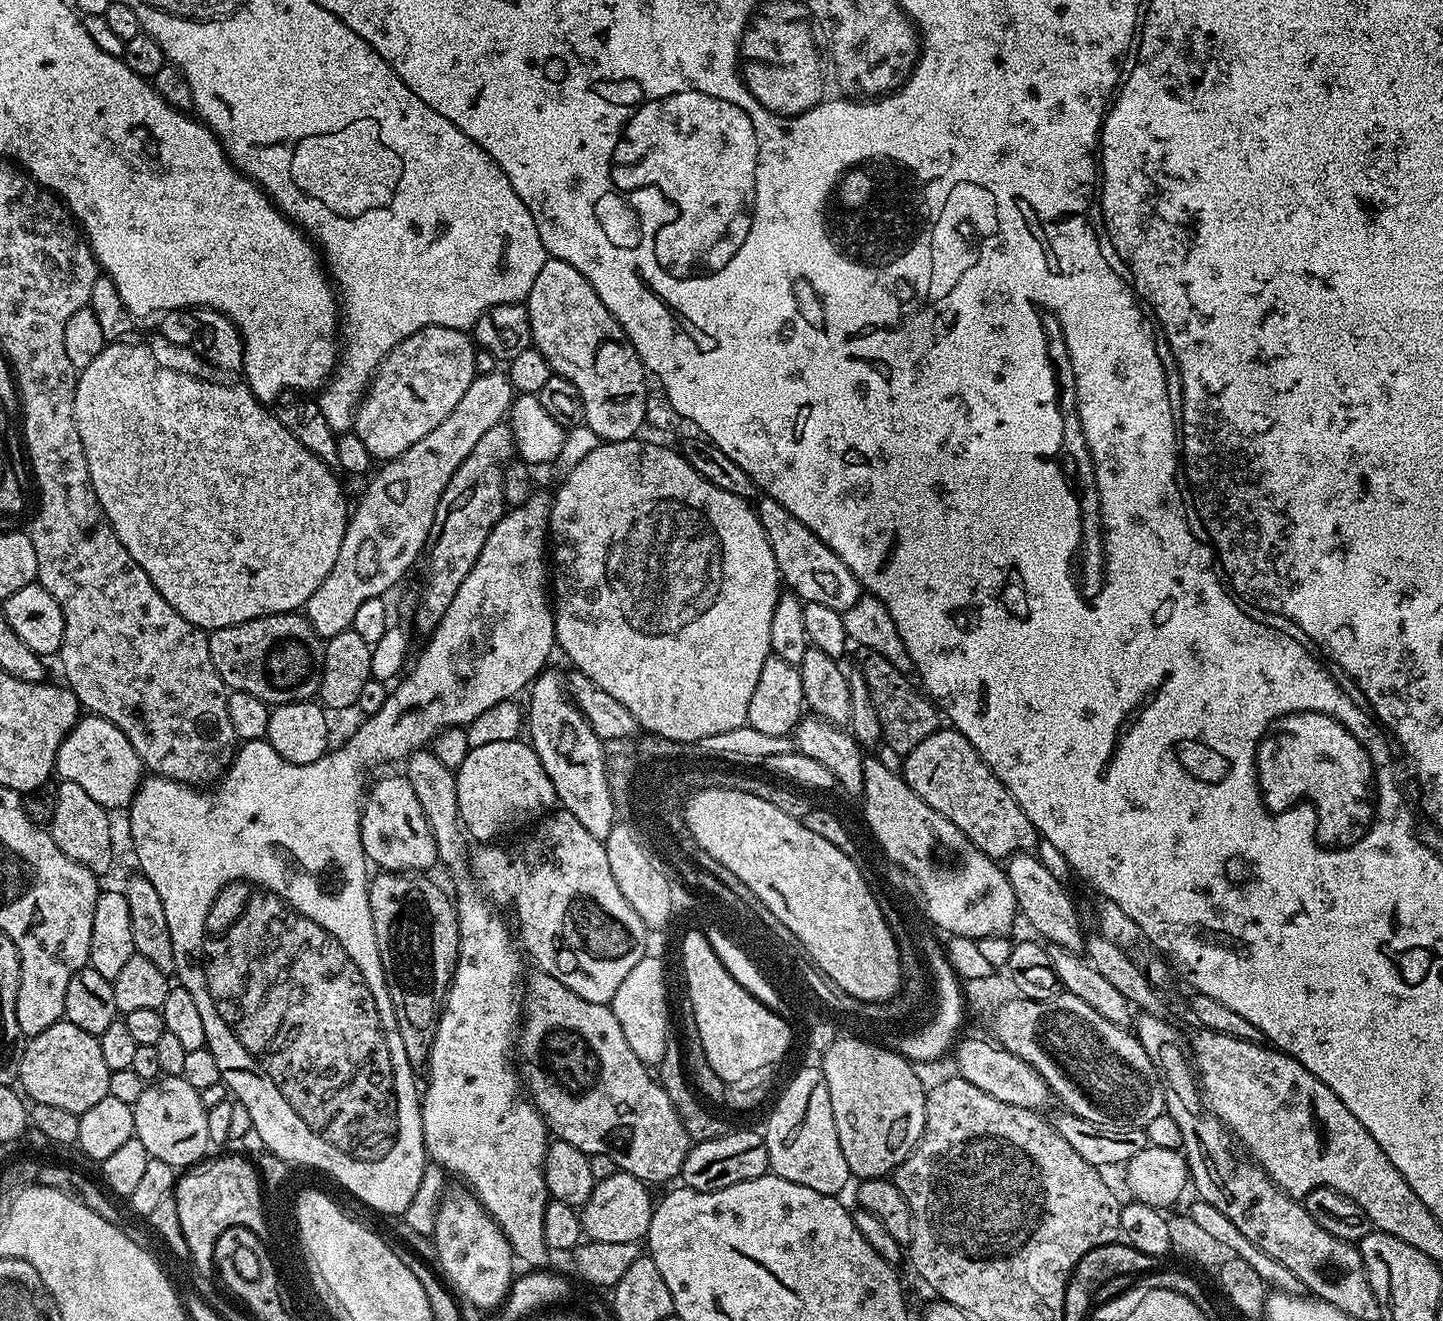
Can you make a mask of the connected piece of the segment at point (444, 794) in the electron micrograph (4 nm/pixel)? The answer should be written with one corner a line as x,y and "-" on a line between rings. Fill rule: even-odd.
430,750
413,752
407,757
406,775
410,786
414,786
414,795
422,805
422,814
426,814
426,822
430,822
430,830
434,834
436,843
436,859
441,865
448,867
452,876
460,876
466,872
466,848
464,852
465,833
460,823
458,810
458,794
456,793
456,774
453,769
442,766
438,758

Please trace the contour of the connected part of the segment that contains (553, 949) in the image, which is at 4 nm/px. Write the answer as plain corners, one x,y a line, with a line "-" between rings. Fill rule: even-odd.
560,810
545,815
532,830
513,848
499,848
499,843
488,842
476,846
473,852
471,849
471,871
472,868
476,871
477,881
484,880
482,891
493,905
513,904
516,907
516,920
524,939
523,951
536,959
535,967
539,971
558,978
562,986
574,990
574,994
586,998
586,1002
611,1005
626,974
630,974
646,955
646,929
642,918
638,918
630,902
622,898
622,890
618,890
618,882
614,882
614,873
610,870
610,858
606,858
604,842
589,834
574,814

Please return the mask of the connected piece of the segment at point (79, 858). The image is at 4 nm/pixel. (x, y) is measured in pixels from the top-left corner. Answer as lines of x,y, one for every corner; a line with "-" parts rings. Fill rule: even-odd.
60,780
56,784
56,805
50,831
58,850
86,870
97,874
108,872
112,868
112,824
108,821
109,809
103,808
78,782

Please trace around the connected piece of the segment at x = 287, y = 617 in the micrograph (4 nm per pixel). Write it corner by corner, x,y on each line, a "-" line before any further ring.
295,611
259,616
234,626
211,629
207,637
210,662
214,662
214,670
222,678
225,688
234,692
254,694
254,698
269,706
312,700
319,693
325,641
312,629
312,623
308,621
307,615

